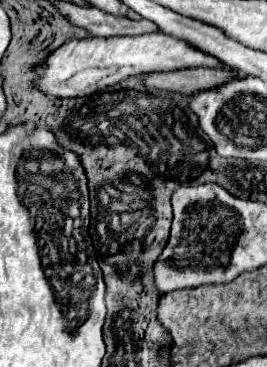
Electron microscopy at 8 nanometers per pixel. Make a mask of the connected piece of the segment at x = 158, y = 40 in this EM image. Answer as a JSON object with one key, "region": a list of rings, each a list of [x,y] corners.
{"region":[[[156,31],[152,35],[136,35],[136,37],[86,37],[86,39],[70,39],[64,45],[60,45],[58,49],[54,49],[42,63],[38,63],[34,67],[34,89],[40,91],[46,97],[60,97],[60,99],[68,99],[68,97],[88,97],[100,89],[108,89],[128,77],[140,75],[140,73],[152,73],[152,71],[174,71],[174,69],[186,69],[186,67],[216,67],[216,69],[228,69],[234,71],[232,67],[224,65],[222,61],[218,61],[212,55],[202,53],[200,49],[188,45],[182,39],[170,37],[162,31]]]}

